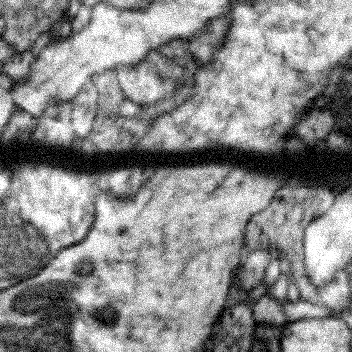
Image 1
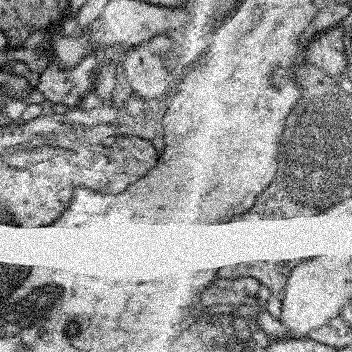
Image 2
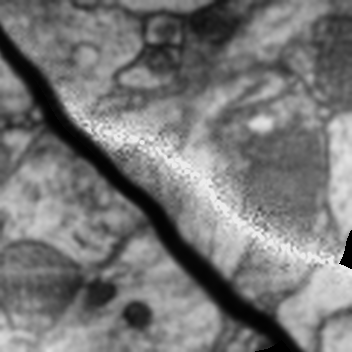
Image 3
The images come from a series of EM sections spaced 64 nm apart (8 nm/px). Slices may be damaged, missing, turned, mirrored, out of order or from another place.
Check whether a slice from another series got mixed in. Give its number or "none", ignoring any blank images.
none

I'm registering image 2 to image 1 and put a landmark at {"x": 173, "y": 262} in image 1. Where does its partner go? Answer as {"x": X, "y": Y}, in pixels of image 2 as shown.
{"x": 142, "y": 295}

